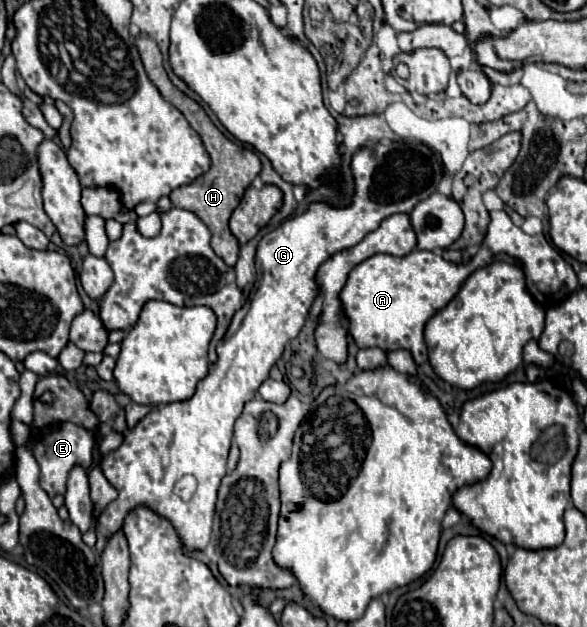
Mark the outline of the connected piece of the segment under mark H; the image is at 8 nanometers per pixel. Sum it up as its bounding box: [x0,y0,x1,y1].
[136,35,262,267]

